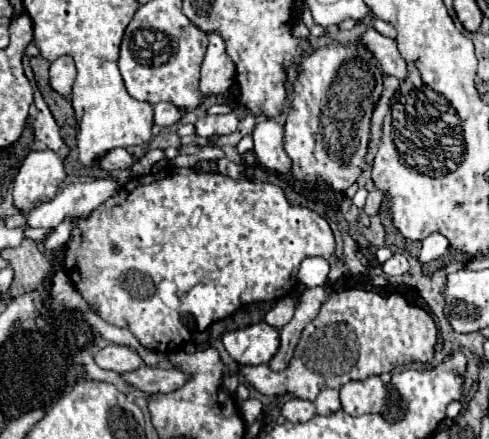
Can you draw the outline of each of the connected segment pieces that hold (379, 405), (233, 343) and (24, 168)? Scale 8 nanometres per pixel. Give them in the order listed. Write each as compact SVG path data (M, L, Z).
M371 376L363 382L351 380L341 388L341 404L351 416L361 416L367 412L381 414L387 406L387 386L379 376Z
M259 322L243 330L227 332L223 336L223 344L237 364L257 366L269 362L275 356L279 348L279 330L267 322Z
M31 152L23 160L13 180L13 204L21 214L29 214L43 202L49 202L59 192L65 180L63 160L47 152Z

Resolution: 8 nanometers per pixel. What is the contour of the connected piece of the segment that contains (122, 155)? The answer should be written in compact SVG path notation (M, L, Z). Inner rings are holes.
M113 148L113 150L109 150L107 154L103 154L97 160L97 166L107 170L107 172L121 170L121 168L131 168L133 164L135 164L135 160L133 160L133 156L125 148Z

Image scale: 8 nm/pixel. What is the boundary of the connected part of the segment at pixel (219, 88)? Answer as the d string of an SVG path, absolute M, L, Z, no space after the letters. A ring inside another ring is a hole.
M209 34L209 48L201 66L199 92L203 96L221 96L229 90L235 76L235 64L225 54L225 44L219 34Z

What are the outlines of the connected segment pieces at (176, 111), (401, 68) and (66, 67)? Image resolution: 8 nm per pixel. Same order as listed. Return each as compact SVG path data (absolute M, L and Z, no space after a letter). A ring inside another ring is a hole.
M159 102L153 108L155 108L155 124L157 126L173 126L185 116L185 110L171 102Z
M369 28L359 36L359 42L373 54L373 60L385 74L391 74L399 80L407 78L407 62L399 54L395 40L375 32L375 28Z
M61 56L57 60L51 62L51 68L49 68L49 76L51 76L51 88L55 92L59 92L61 96L69 98L71 94L71 86L75 82L75 62L71 56Z

